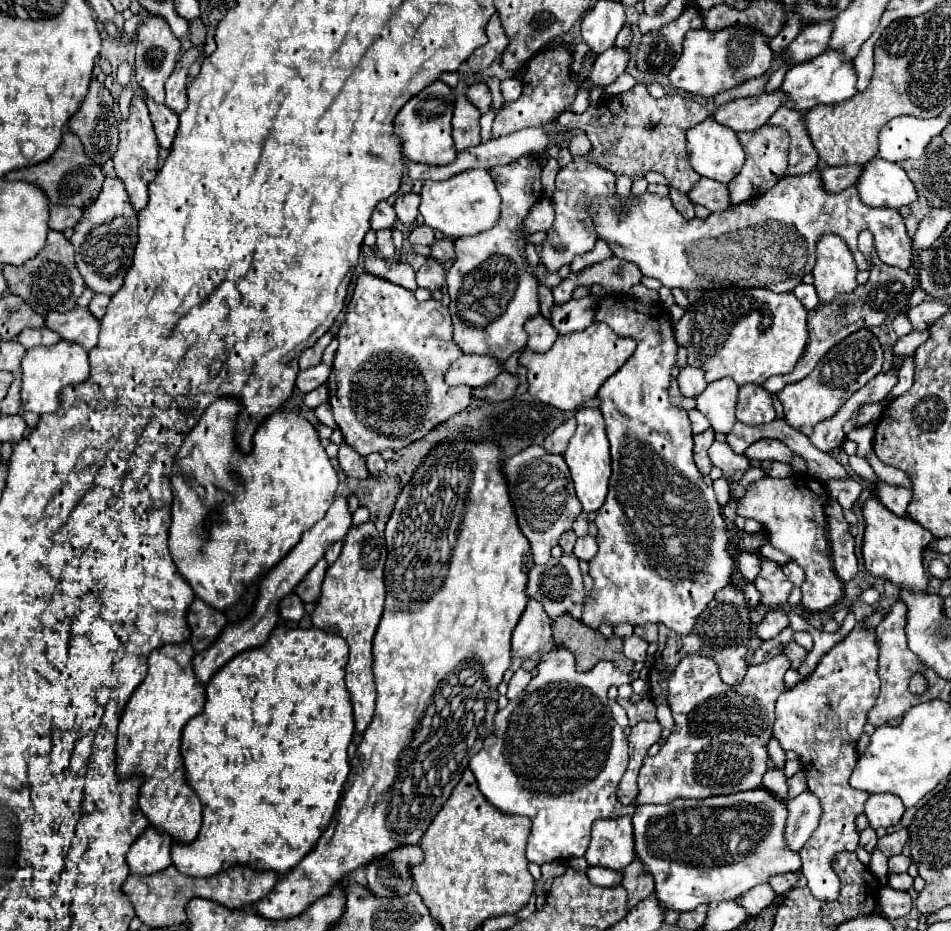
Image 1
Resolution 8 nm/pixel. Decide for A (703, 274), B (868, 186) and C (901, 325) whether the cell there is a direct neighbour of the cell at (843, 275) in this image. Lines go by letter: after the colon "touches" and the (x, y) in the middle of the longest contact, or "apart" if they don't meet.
A: touches (842, 240)
B: apart
C: apart

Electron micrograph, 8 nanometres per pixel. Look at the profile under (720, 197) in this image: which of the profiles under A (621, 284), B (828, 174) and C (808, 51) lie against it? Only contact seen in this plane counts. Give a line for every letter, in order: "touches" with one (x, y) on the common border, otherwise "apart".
A: apart
B: apart
C: apart

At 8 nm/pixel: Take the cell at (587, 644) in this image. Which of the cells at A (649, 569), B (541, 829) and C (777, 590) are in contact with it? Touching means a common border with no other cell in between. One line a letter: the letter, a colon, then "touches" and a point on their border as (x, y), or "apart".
A: touches (588, 626)
B: touches (594, 665)
C: apart

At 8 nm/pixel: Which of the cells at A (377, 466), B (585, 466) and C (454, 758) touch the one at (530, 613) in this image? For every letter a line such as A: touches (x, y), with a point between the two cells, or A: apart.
A: apart
B: apart
C: touches (514, 628)

